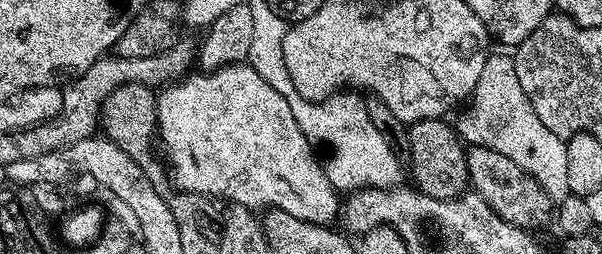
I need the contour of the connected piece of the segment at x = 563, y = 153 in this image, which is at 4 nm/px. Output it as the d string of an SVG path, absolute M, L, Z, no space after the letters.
M488 53L485 68L481 71L481 80L477 80L473 100L468 101L463 108L467 110L458 111L459 119L454 119L453 125L464 143L471 146L484 146L493 152L501 152L501 156L509 156L509 160L513 160L517 168L529 172L529 176L533 176L533 180L537 180L537 184L545 188L545 196L549 196L552 203L561 203L571 194L567 143L564 138L557 136L557 132L549 132L549 128L541 124L541 116L533 112L533 104L529 104L529 96L525 96L525 88L521 88L521 80L517 80L514 57L510 53L495 53Z

